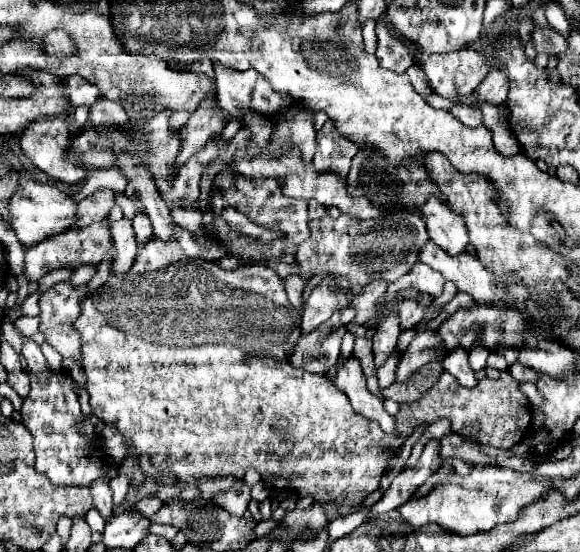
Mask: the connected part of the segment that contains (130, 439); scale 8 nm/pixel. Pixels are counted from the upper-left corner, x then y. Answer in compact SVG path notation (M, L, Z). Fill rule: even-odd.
M152 237L136 255L128 273L110 275L104 285L82 301L82 315L74 325L78 325L82 341L83 370L92 413L106 425L118 429L124 443L136 451L136 457L124 457L118 465L118 473L132 477L134 471L140 469L140 457L148 455L154 473L158 475L146 475L142 485L130 483L124 503L126 509L134 509L140 499L156 495L166 485L198 487L202 477L244 477L250 467L264 479L286 479L304 469L304 457L324 457L334 451L334 455L348 459L356 467L356 479L352 485L354 495L334 497L334 507L340 511L328 509L332 521L334 517L348 515L356 509L364 495L368 495L368 483L364 479L376 477L378 481L382 477L388 461L416 425L446 417L452 421L454 433L484 445L510 449L524 437L532 419L530 403L508 371L502 371L498 379L484 377L472 389L462 387L456 377L444 371L438 383L420 401L400 405L400 413L396 415L398 433L396 437L390 437L376 423L360 417L346 395L338 391L330 379L306 369L296 369L288 363L292 345L302 335L300 311L288 303L284 279L278 279L270 267L238 267L236 271L226 271L214 261L188 257L178 243L164 245L156 237ZM262 343L286 343L286 347L276 353L272 347L262 347Z

